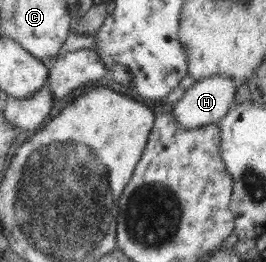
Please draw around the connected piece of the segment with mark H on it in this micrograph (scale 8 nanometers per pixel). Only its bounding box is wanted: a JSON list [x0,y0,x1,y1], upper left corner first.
[170,75,237,129]

